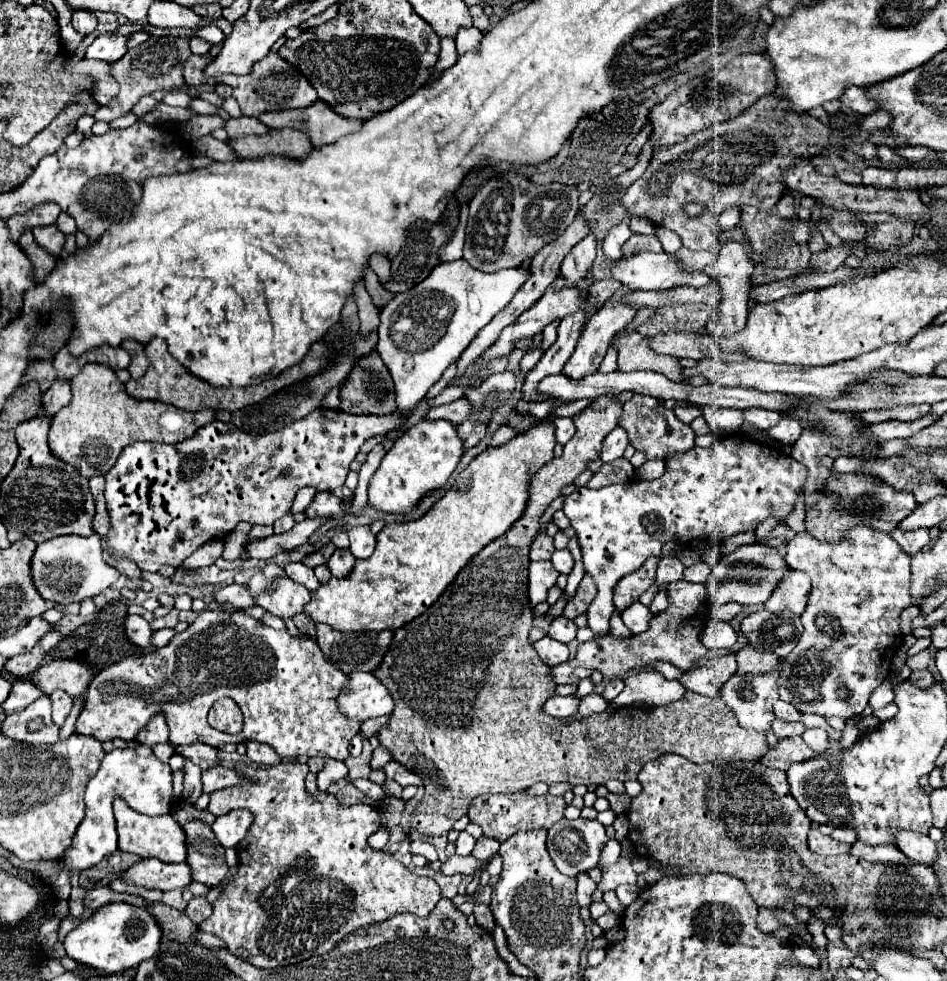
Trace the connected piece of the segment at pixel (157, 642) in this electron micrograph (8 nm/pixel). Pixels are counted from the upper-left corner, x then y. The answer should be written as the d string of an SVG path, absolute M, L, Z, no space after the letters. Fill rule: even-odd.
M165 628L156 630L153 633L151 644L155 648L162 648L166 646L176 634L173 628Z

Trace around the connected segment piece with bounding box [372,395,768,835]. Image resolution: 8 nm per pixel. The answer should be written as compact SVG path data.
M602 395L572 417L576 433L564 445L562 457L554 457L530 479L530 495L524 515L512 525L512 529L508 529L508 533L488 543L472 557L472 561L468 561L460 575L456 575L448 589L444 589L440 601L408 625L394 631L380 667L372 671L394 699L394 711L388 715L388 723L376 733L378 741L390 751L396 763L402 763L424 779L424 795L410 815L412 831L422 835L446 835L454 821L466 815L468 803L476 795L484 793L516 793L538 781L548 785L562 781L572 785L604 785L608 779L636 779L644 763L664 753L678 753L694 763L722 763L730 759L758 761L768 753L766 733L742 729L720 697L708 699L694 691L686 691L684 699L678 699L676 703L642 709L632 707L632 711L604 711L572 723L562 723L558 717L544 713L544 703L554 697L556 683L550 679L550 667L540 661L532 641L528 639L534 623L534 611L528 607L530 545L540 531L540 519L548 505L562 495L566 485L572 485L576 477L588 469L590 461L600 459L600 447L606 435L618 427L620 411L622 403L614 395Z

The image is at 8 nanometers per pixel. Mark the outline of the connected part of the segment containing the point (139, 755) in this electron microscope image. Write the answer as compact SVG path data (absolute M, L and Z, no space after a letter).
M136 745L126 749L114 749L110 751L100 765L100 771L90 779L86 787L86 817L78 827L78 833L74 835L72 845L58 861L58 878L53 883L55 893L59 899L68 900L72 885L70 877L72 873L82 873L96 863L100 863L104 857L112 855L116 845L116 825L114 825L114 813L112 813L112 799L120 795L126 799L126 803L146 815L164 815L170 813L174 807L174 795L172 795L172 769L166 763L160 763L150 747Z

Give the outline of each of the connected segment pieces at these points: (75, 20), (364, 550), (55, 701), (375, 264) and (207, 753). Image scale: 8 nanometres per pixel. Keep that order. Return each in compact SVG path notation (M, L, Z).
M74 11L72 13L72 27L82 33L82 35L90 35L96 29L98 21L90 11Z
M356 525L348 529L348 537L350 537L350 551L356 559L366 559L374 553L376 537L368 525Z
M54 691L50 699L52 699L52 719L58 727L62 727L72 709L72 697L64 691Z
M372 255L370 257L370 267L376 271L380 283L384 283L390 277L390 261L384 255Z
M190 743L188 747L180 747L180 745L172 745L172 749L176 753L180 753L184 759L192 761L194 765L198 765L200 769L208 769L212 765L218 763L218 751L210 745L202 745L202 743Z

